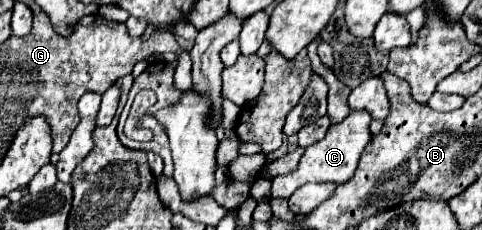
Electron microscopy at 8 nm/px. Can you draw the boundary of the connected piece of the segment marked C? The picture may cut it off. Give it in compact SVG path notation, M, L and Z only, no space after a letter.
M354 110L342 122L332 124L322 140L318 140L306 148L296 172L286 174L286 176L276 176L272 180L272 196L274 198L290 198L292 192L306 182L336 182L336 184L346 182L354 174L364 148L372 140L370 122L372 122L372 116L368 114L368 110Z

